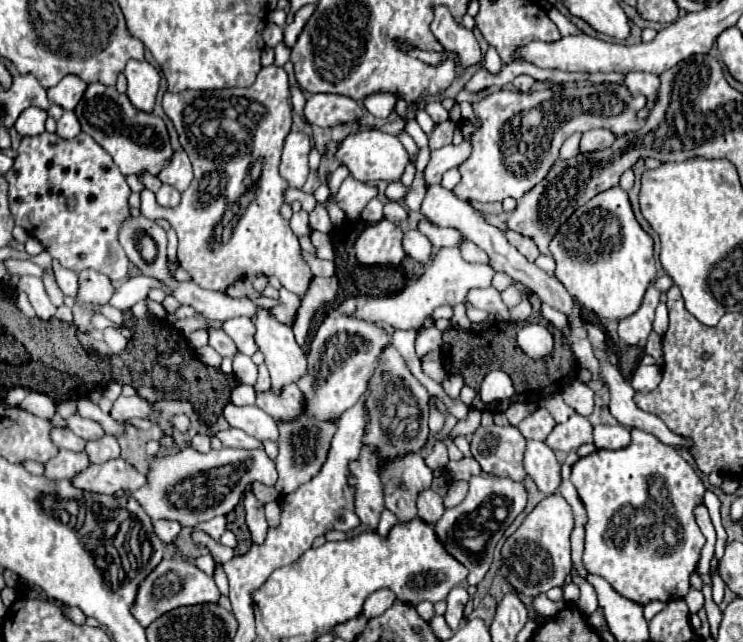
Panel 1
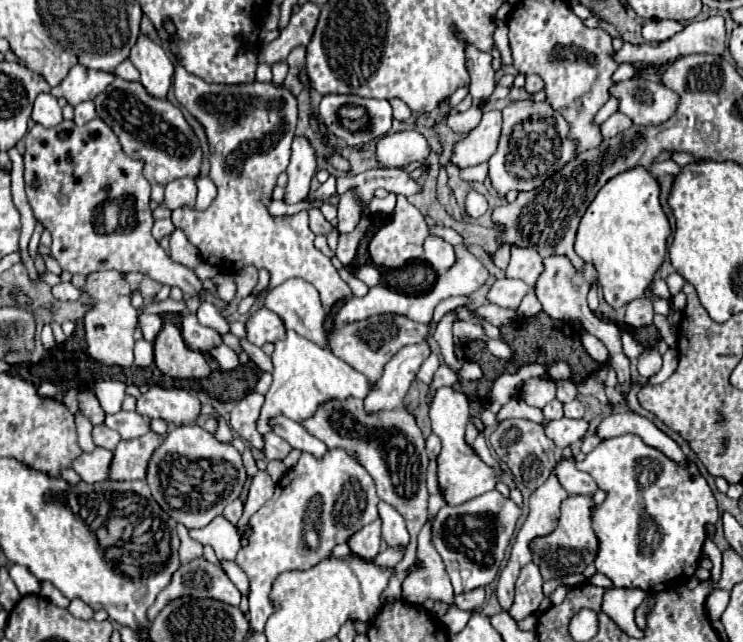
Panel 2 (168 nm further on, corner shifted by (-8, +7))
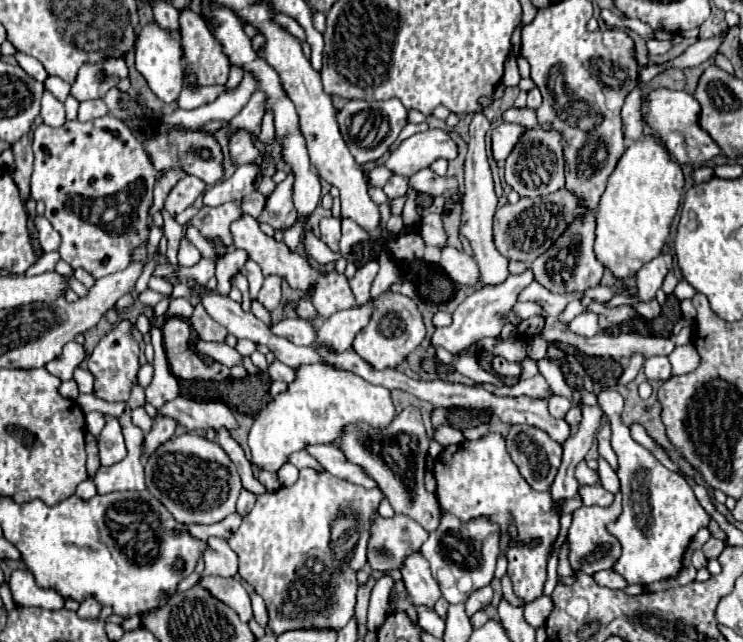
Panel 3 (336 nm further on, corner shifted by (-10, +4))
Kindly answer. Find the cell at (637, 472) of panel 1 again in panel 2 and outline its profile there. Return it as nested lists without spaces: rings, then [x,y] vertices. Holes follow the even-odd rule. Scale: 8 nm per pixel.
[[[622,434],[600,442],[594,452],[590,452],[582,462],[576,462],[576,466],[578,470],[590,474],[598,488],[606,492],[606,500],[592,518],[592,528],[600,542],[600,550],[594,560],[596,570],[608,576],[614,586],[622,588],[662,592],[666,588],[676,590],[684,586],[698,570],[702,546],[706,540],[706,524],[716,524],[720,518],[714,492],[700,474],[698,466],[688,460],[688,470],[684,470],[684,466],[668,462],[668,458],[660,454],[660,450],[648,446],[646,442],[640,442],[636,434]]]

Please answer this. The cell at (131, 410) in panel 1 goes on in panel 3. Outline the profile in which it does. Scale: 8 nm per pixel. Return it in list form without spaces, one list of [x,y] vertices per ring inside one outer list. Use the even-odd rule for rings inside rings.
[[[176,397],[174,401],[168,401],[162,409],[158,409],[158,413],[176,419],[182,427],[190,431],[194,429],[214,429],[214,431],[238,429],[238,421],[232,409],[220,401],[198,403],[186,397]]]

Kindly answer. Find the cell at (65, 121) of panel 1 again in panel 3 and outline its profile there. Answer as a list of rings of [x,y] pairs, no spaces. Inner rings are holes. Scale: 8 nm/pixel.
[[[92,99],[92,101],[82,101],[80,109],[78,109],[78,121],[90,121],[96,117],[106,115],[106,103],[102,99]]]

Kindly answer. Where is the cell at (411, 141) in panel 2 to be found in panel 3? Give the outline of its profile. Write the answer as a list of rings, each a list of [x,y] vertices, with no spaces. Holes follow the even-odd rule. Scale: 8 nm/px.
[[[428,129],[424,133],[416,133],[410,139],[402,141],[396,151],[386,159],[386,167],[396,173],[410,177],[416,171],[432,165],[436,159],[452,161],[458,155],[458,147],[452,141],[450,133],[444,129]]]

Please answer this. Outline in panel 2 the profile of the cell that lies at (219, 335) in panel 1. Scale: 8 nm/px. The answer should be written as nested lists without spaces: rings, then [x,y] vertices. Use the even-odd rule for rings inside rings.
[[[240,338],[240,346],[242,346],[242,350],[250,356],[250,360],[252,360],[260,370],[264,370],[264,372],[270,372],[270,370],[272,370],[272,360],[270,360],[270,356],[266,356],[258,346],[250,344],[246,338]]]

